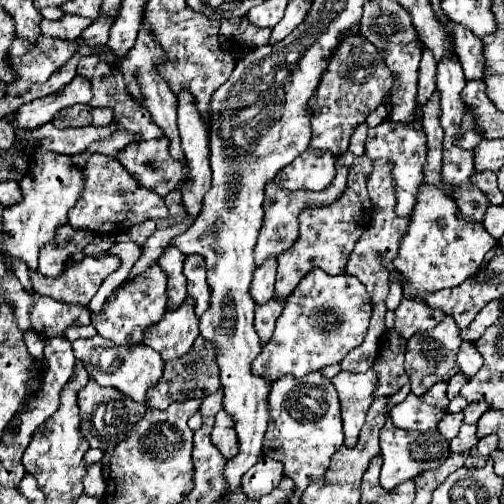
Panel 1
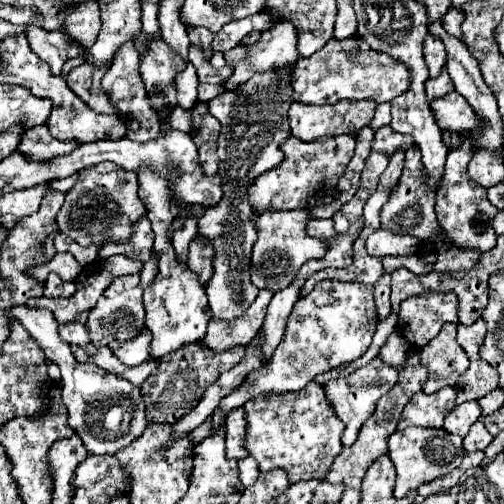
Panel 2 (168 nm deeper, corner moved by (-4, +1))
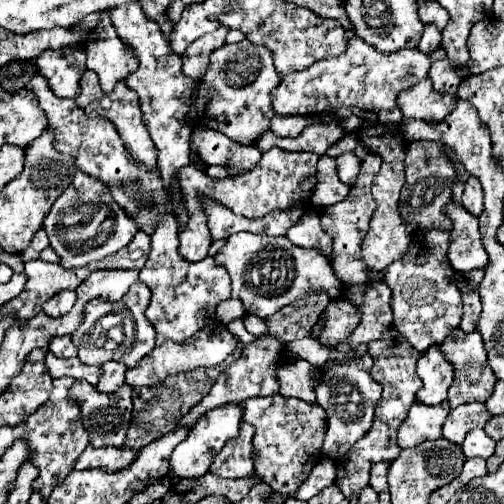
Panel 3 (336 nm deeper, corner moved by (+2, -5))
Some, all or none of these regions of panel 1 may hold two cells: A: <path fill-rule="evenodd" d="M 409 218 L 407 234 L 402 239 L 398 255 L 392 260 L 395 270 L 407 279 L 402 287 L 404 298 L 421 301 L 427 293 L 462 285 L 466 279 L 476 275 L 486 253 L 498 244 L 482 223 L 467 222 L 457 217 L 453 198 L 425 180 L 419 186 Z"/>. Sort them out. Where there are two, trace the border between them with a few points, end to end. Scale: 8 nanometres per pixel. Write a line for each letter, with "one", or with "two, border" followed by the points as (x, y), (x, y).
A: one

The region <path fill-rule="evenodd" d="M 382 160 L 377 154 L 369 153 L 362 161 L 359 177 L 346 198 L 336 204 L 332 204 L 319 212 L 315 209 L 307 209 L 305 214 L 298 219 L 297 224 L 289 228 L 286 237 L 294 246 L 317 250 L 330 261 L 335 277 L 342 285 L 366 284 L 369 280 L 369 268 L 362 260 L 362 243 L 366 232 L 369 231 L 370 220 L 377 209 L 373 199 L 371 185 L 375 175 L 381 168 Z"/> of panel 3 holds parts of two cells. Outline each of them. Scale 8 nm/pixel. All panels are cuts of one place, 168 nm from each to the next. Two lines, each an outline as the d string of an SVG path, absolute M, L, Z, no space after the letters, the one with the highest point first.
M369 153L362 161L359 177L357 177L355 185L350 187L350 192L346 198L319 211L321 228L332 238L333 253L329 261L335 277L342 282L342 285L362 285L369 280L370 270L366 267L365 261L362 260L362 243L366 232L369 231L373 213L377 209L371 185L381 168L381 164L380 156Z
M313 208L307 209L297 224L289 228L286 237L294 246L317 250L326 259L331 258L332 238L321 228L320 213Z

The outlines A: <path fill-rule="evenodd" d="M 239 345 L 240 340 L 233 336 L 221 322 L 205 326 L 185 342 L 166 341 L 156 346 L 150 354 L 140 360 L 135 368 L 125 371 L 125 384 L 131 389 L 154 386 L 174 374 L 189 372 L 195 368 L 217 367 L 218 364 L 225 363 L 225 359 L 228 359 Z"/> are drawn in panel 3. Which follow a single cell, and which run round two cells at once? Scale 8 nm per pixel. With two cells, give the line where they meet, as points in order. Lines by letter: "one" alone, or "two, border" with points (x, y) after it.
A: one

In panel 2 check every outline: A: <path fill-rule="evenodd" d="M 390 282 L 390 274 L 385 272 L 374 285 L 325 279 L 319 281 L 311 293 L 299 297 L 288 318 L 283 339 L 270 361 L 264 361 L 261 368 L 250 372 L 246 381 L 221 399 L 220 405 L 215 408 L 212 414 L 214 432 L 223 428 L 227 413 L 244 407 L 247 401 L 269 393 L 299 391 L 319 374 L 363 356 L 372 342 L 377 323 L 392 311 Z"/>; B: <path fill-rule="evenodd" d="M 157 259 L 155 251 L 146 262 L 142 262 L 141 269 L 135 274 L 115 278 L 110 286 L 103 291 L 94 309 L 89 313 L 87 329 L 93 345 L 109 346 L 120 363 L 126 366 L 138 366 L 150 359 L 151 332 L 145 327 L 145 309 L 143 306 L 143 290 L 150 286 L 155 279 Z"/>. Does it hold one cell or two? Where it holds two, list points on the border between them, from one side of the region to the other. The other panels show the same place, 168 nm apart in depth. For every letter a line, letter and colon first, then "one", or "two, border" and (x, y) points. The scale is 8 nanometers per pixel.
A: two, border (374, 285), (373, 301), (376, 314), (380, 318)
B: two, border (144, 328), (128, 339), (111, 340), (105, 344)

